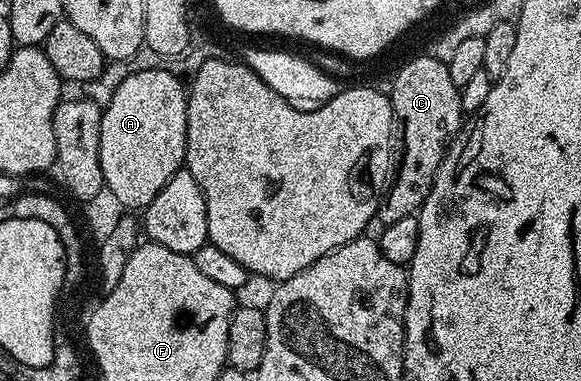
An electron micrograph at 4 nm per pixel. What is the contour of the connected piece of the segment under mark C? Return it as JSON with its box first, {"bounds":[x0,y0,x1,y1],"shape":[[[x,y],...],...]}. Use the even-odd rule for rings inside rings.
{"bounds":[376,52,464,226],"shape":[[[422,52],[419,58],[404,63],[399,68],[398,75],[393,75],[392,90],[388,97],[394,109],[394,117],[400,123],[400,161],[397,163],[396,173],[387,189],[385,199],[378,207],[376,218],[382,226],[396,224],[396,220],[404,220],[404,216],[415,216],[421,210],[424,200],[428,200],[432,192],[436,172],[440,172],[440,164],[446,158],[450,143],[459,137],[458,129],[462,126],[462,118],[464,119],[460,88],[452,84],[452,76],[446,63],[431,58],[426,52]]]}

